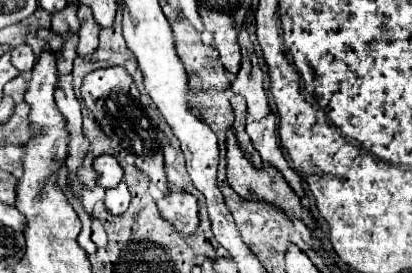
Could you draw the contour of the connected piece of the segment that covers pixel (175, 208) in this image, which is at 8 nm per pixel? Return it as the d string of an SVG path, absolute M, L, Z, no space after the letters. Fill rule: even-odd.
M175 190L165 196L165 200L157 202L161 216L183 236L187 238L199 226L199 210L197 198L191 194L179 194Z

